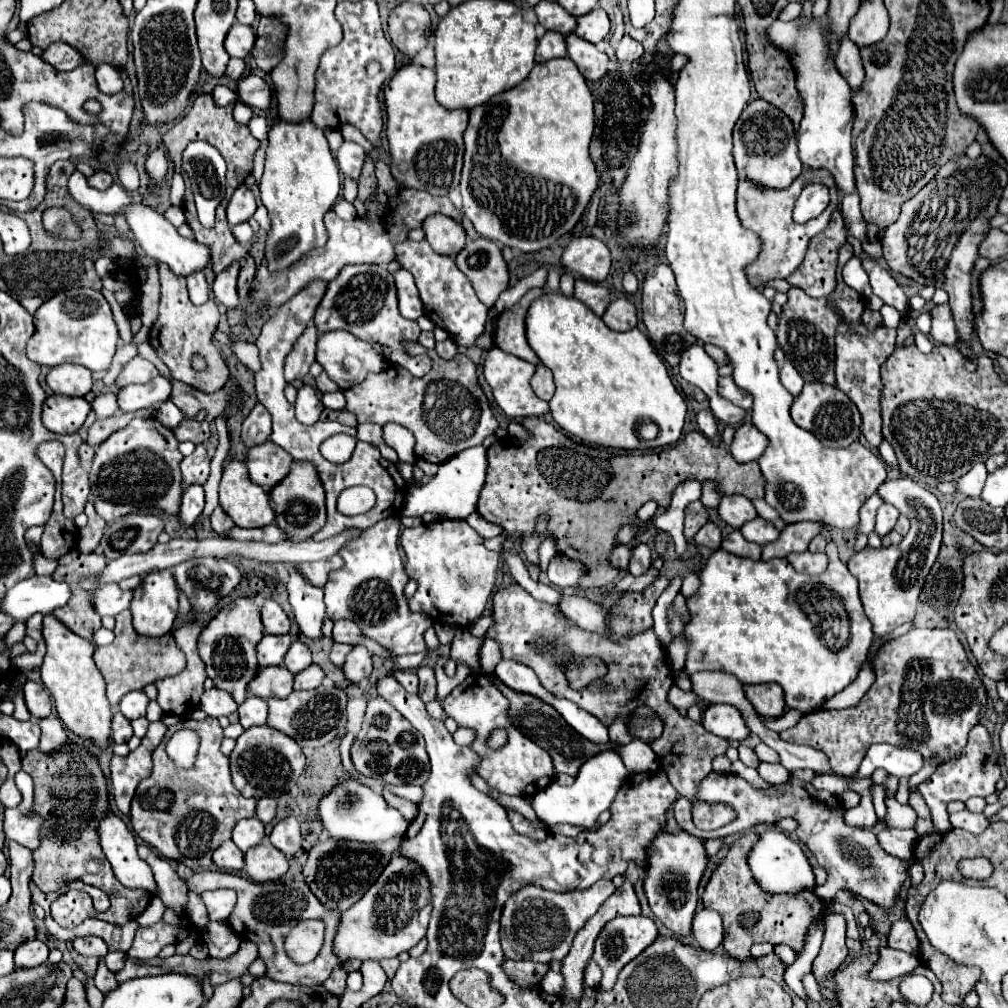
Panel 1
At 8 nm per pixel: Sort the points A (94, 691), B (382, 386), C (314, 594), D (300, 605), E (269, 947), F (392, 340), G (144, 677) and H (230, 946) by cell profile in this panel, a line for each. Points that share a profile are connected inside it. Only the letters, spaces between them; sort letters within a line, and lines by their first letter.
A
B
C D
E
F
G
H

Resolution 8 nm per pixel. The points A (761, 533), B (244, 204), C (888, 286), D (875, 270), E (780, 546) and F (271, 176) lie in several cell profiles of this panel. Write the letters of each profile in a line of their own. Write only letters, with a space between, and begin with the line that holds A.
A
B
C D
E
F

